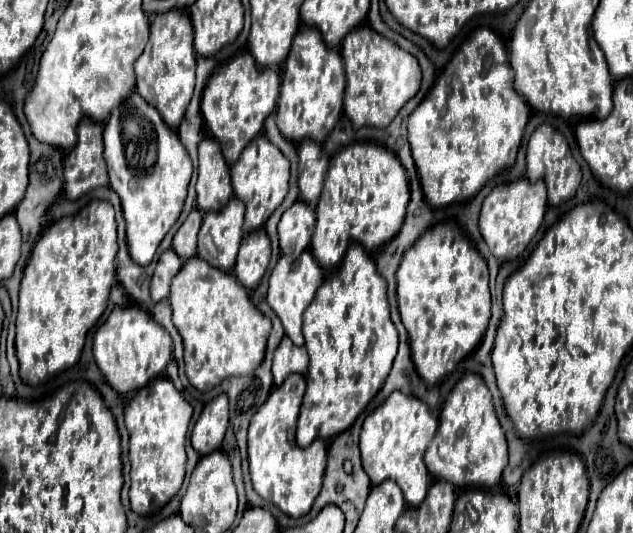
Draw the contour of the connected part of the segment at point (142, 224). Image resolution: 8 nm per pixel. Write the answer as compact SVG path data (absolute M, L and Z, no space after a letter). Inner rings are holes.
M132 94L124 104L116 106L110 120L104 124L104 158L108 164L108 176L110 176L110 188L120 196L124 220L126 220L126 238L128 238L128 250L136 264L148 266L164 240L166 232L172 228L172 224L178 220L186 194L188 184L192 178L192 160L186 152L186 148L180 144L178 134L164 124L156 108L152 108L140 94Z

